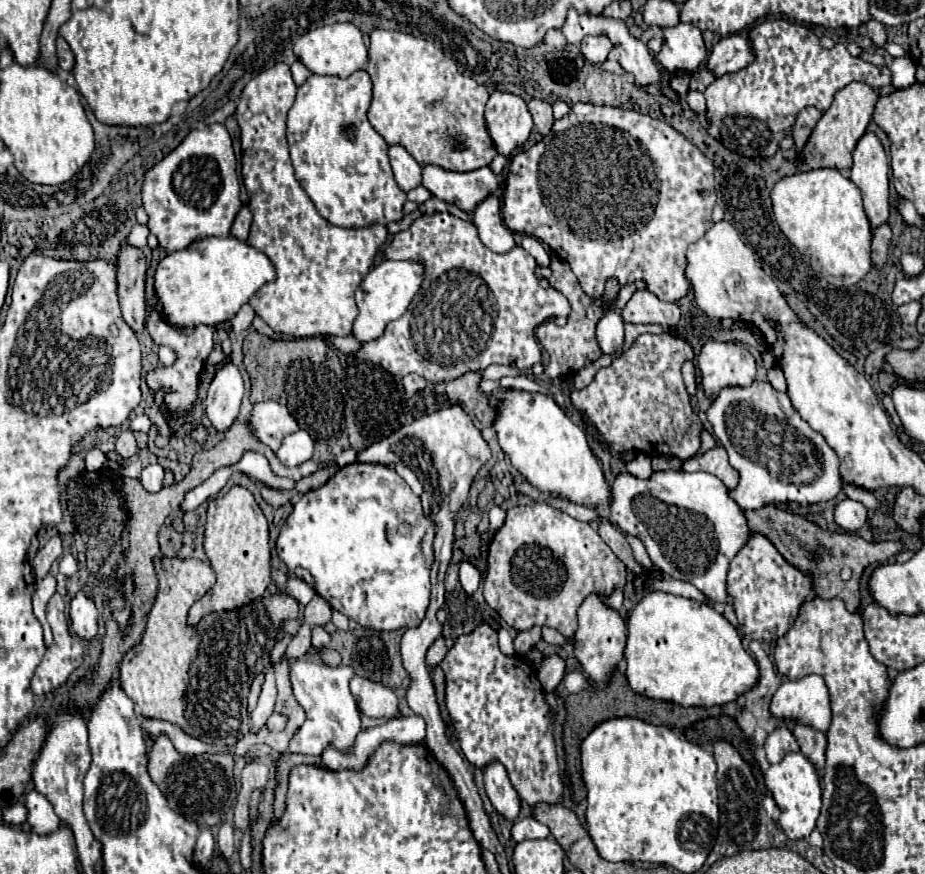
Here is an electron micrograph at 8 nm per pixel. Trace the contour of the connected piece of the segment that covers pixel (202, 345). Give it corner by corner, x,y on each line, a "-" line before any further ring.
151,310
147,316
147,330
153,338
155,344
165,344
169,348
175,350
177,358
171,366
163,366
163,368
155,368
149,370
145,374
145,382
149,386
151,392
157,390
167,390
165,398
163,398
163,408
167,410
169,416
179,418
179,416
187,416
195,402
197,402
197,388
199,388
199,372
205,366
205,360
209,356
209,352
213,350
213,330
211,328
193,328
193,330
183,330
183,328
175,328
171,326
157,310

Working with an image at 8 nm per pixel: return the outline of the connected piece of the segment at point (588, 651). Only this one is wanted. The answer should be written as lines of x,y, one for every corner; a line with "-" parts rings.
589,594
583,604
579,606
579,628
575,632
575,656
585,668
585,672
595,680
603,682
611,676
611,672
617,668
619,660
623,658
625,642
627,642
627,626
625,620
619,616
619,612
605,604
603,594

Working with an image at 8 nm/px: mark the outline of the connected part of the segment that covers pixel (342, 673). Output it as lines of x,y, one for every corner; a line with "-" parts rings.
293,662
291,666
291,686
297,702
303,706
307,720
299,728
299,732
289,742
289,752
321,756
325,746
333,744
335,748
347,752
361,730
357,702
351,698
349,680
353,678
351,666
317,666
309,662

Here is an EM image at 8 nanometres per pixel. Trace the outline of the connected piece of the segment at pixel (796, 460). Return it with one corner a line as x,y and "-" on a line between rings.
755,380
747,388
723,388
719,396
711,402
707,418
713,428
713,436
727,450
731,466
741,474
737,488
729,490
729,496
743,510
757,510
763,508
765,504
779,504
779,502
813,504
813,502
831,500
839,494
841,474
839,474
839,458
835,450
825,442
825,438
819,432
815,432
799,416
789,396
785,392
775,390
769,382

